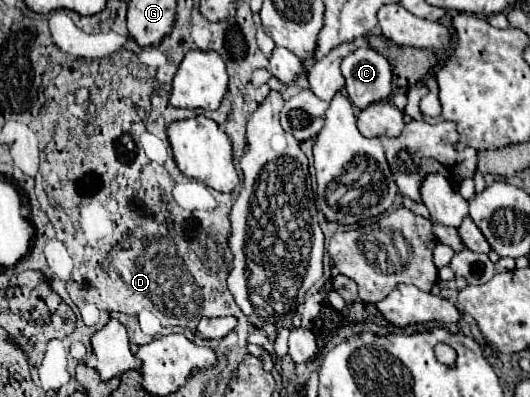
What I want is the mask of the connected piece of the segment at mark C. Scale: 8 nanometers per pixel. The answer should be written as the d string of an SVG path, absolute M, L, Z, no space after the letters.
M366 43L342 61L342 75L350 101L360 109L392 95L392 67L388 77L388 61Z

